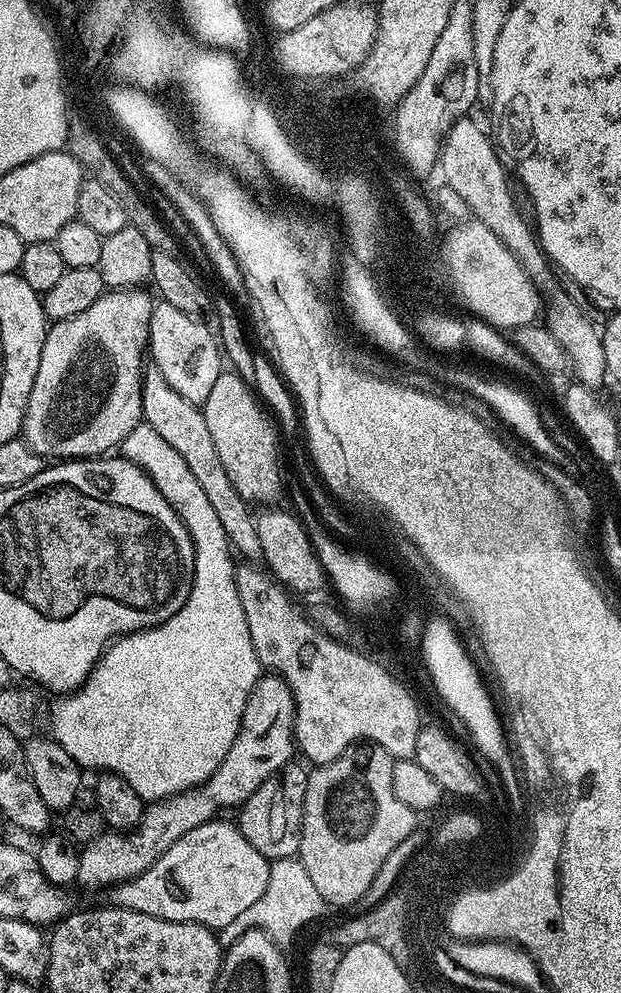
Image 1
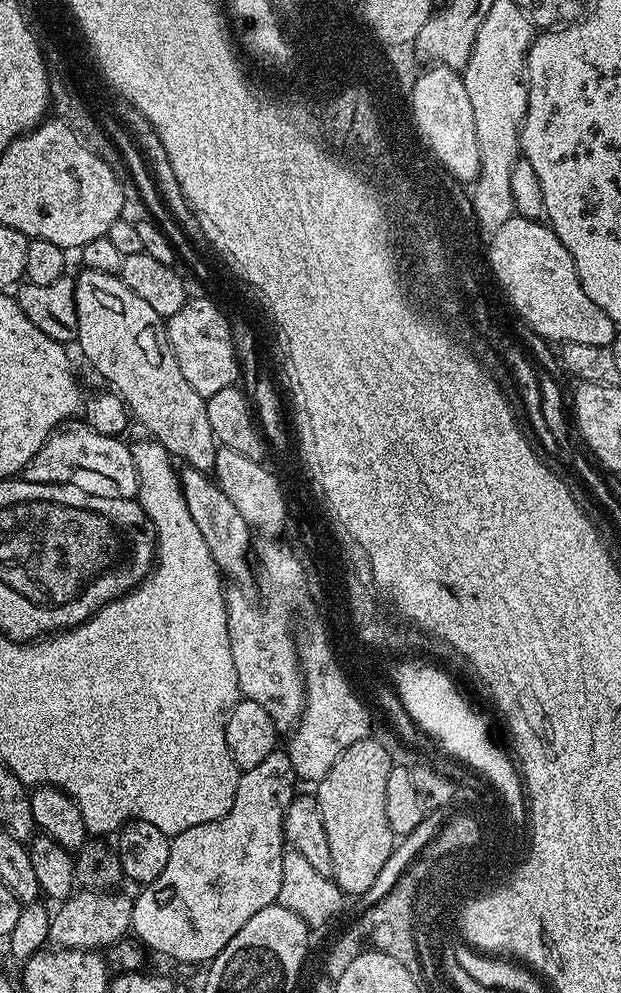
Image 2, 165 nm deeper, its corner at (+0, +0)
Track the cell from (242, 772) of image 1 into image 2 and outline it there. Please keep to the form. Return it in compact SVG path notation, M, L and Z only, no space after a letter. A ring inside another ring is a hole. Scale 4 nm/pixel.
M76 890L59 905L51 917L48 939L61 948L104 950L120 943L129 935L134 924L134 900L116 894L97 894L92 890Z

